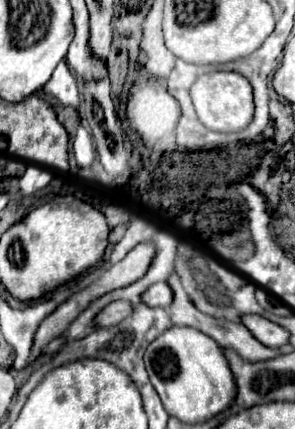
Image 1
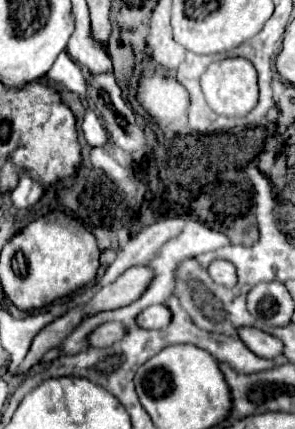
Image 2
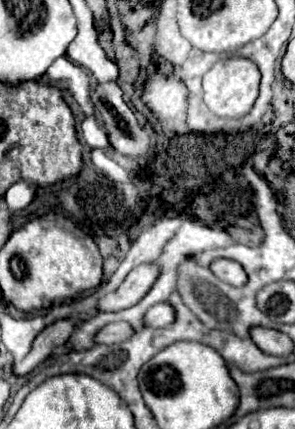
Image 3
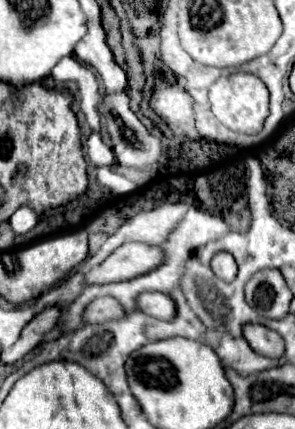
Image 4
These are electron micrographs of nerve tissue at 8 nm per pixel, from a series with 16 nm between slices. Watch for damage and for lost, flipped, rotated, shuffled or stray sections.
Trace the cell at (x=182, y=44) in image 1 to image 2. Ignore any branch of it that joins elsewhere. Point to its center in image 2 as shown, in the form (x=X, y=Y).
(x=218, y=5)

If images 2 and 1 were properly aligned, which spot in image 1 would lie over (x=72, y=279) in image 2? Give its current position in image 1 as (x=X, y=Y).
(x=77, y=263)

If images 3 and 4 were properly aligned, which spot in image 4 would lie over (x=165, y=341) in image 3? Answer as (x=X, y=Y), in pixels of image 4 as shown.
(x=160, y=333)

